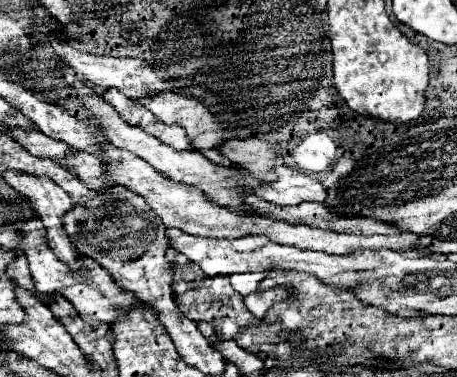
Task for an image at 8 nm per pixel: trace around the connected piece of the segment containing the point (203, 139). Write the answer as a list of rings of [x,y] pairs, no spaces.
[[[162,91],[162,93],[152,93],[152,95],[146,95],[146,97],[140,97],[138,103],[142,103],[146,109],[150,109],[160,121],[164,121],[164,123],[176,123],[176,125],[184,127],[186,135],[188,135],[188,139],[192,143],[192,149],[198,149],[206,159],[210,159],[210,161],[214,161],[218,165],[224,165],[224,167],[234,167],[218,151],[218,147],[224,143],[224,127],[222,127],[222,123],[198,99],[192,99],[192,97],[174,93],[174,91]]]

